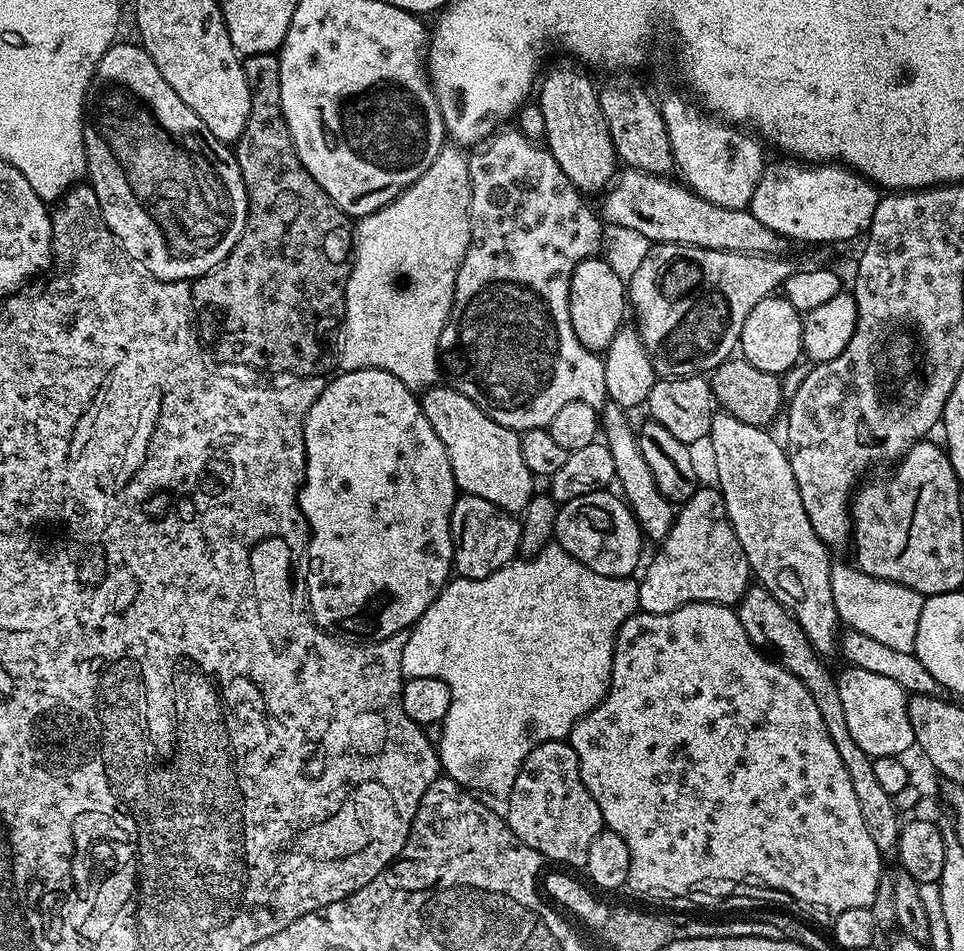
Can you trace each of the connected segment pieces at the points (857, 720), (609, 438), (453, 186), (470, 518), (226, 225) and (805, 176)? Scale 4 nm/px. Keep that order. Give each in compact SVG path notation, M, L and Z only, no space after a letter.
M851 666L839 673L836 685L838 698L842 698L842 711L846 713L846 726L850 726L850 735L854 742L870 757L905 755L904 751L915 745L914 726L910 726L908 713L909 693L898 682L886 678L883 674L874 674Z
M607 401L600 413L602 438L614 460L616 482L622 488L622 490L620 489L621 495L635 514L645 537L651 541L654 539L655 542L662 542L675 520L675 507L658 490L652 470L640 452L637 433L628 422L627 411L616 403Z
M445 146L434 158L430 170L410 185L397 200L382 210L361 216L354 224L354 255L352 273L344 295L342 335L338 340L338 368L353 372L363 368L386 370L394 374L413 392L420 394L431 388L442 376L440 335L452 312L454 290L462 258L470 246L470 194L472 179L468 156L460 146Z
M467 494L457 495L452 507L452 563L457 577L477 580L511 564L520 552L520 520L511 512Z
M139 43L112 44L96 63L96 72L92 75L92 84L88 88L88 99L84 106L84 149L88 163L86 180L91 184L98 198L102 218L114 234L114 238L126 250L128 257L135 260L144 271L157 276L159 280L191 282L196 277L205 276L207 272L217 268L230 254L230 250L234 250L238 238L244 233L244 224L248 221L248 195L244 189L236 153L229 145L218 142L218 138L214 138L214 134L206 130L202 118L198 118L198 114L194 114L194 110L190 110L190 106L186 106L186 102L182 102L182 98L178 98L174 90L170 90L170 82L166 82L166 78L158 74L158 66L154 66L154 58L150 58L150 54L146 54L146 50L140 47Z
M780 158L765 163L762 174L758 178L758 186L754 186L754 194L750 198L747 209L770 230L774 230L789 242L801 240L804 244L836 244L839 240L852 240L855 236L863 237L872 224L874 210L878 210L881 189L872 181L861 176L859 172L840 162L797 162L792 158Z

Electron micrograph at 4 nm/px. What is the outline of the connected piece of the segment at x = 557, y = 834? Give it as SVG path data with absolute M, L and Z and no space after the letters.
M567 739L547 740L533 748L506 804L506 819L512 833L522 838L526 846L538 850L545 861L557 860L560 863L557 865L569 869L584 868L590 854L590 842L594 842L605 827L598 802L594 802L590 790L586 790L582 782L578 754Z

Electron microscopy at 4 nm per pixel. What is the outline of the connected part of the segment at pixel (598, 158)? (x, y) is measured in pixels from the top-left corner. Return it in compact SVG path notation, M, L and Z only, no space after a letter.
M556 64L549 72L547 69L539 81L538 103L545 118L546 147L552 153L554 162L562 166L562 174L570 178L581 194L600 194L617 175L618 161L606 118L602 114L597 85L592 85L591 78L587 76L589 73L583 67L575 67Z

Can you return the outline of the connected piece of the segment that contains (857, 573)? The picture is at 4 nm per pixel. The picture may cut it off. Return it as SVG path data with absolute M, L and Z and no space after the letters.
M833 563L830 574L830 590L834 590L834 606L840 616L840 624L851 631L867 634L894 650L913 651L918 638L918 618L922 618L926 611L925 597L910 586L874 578L848 564Z

